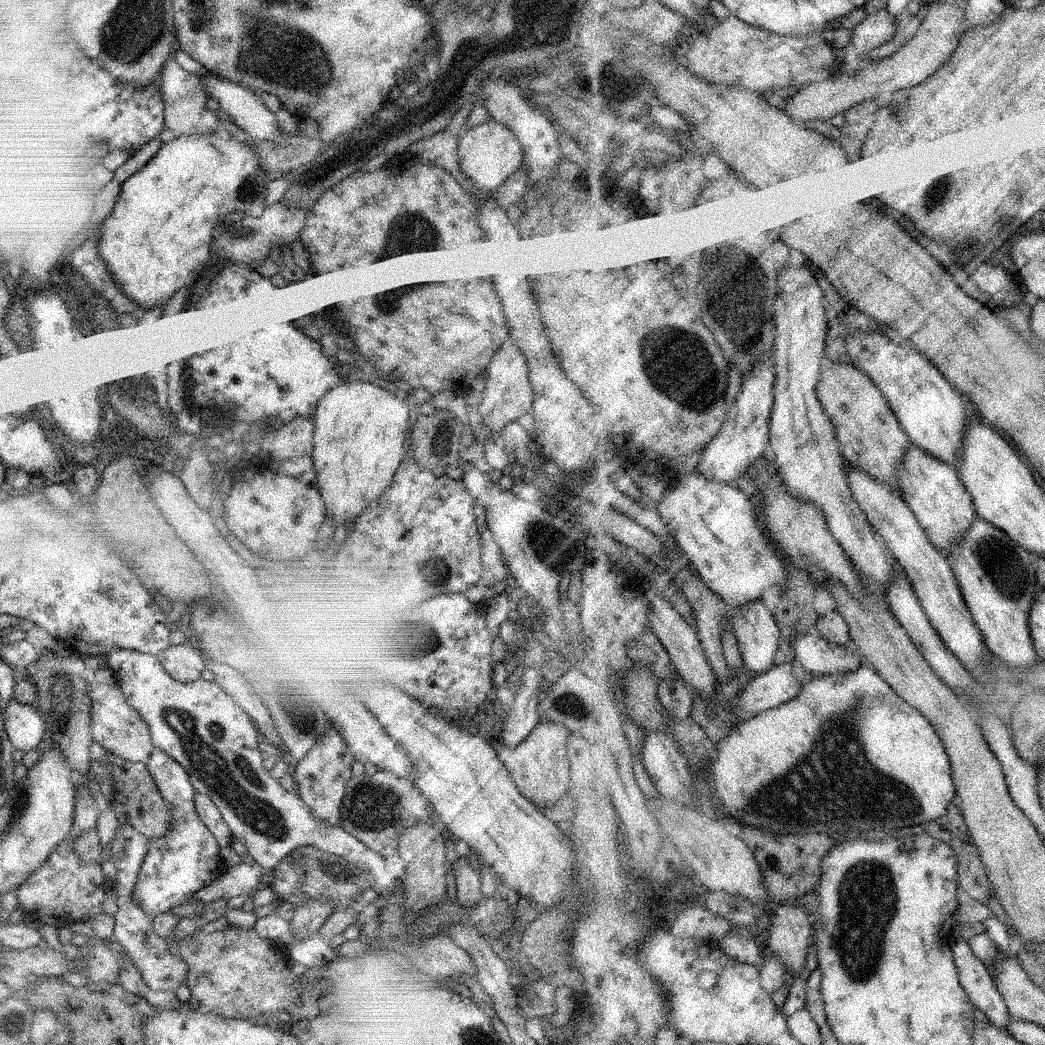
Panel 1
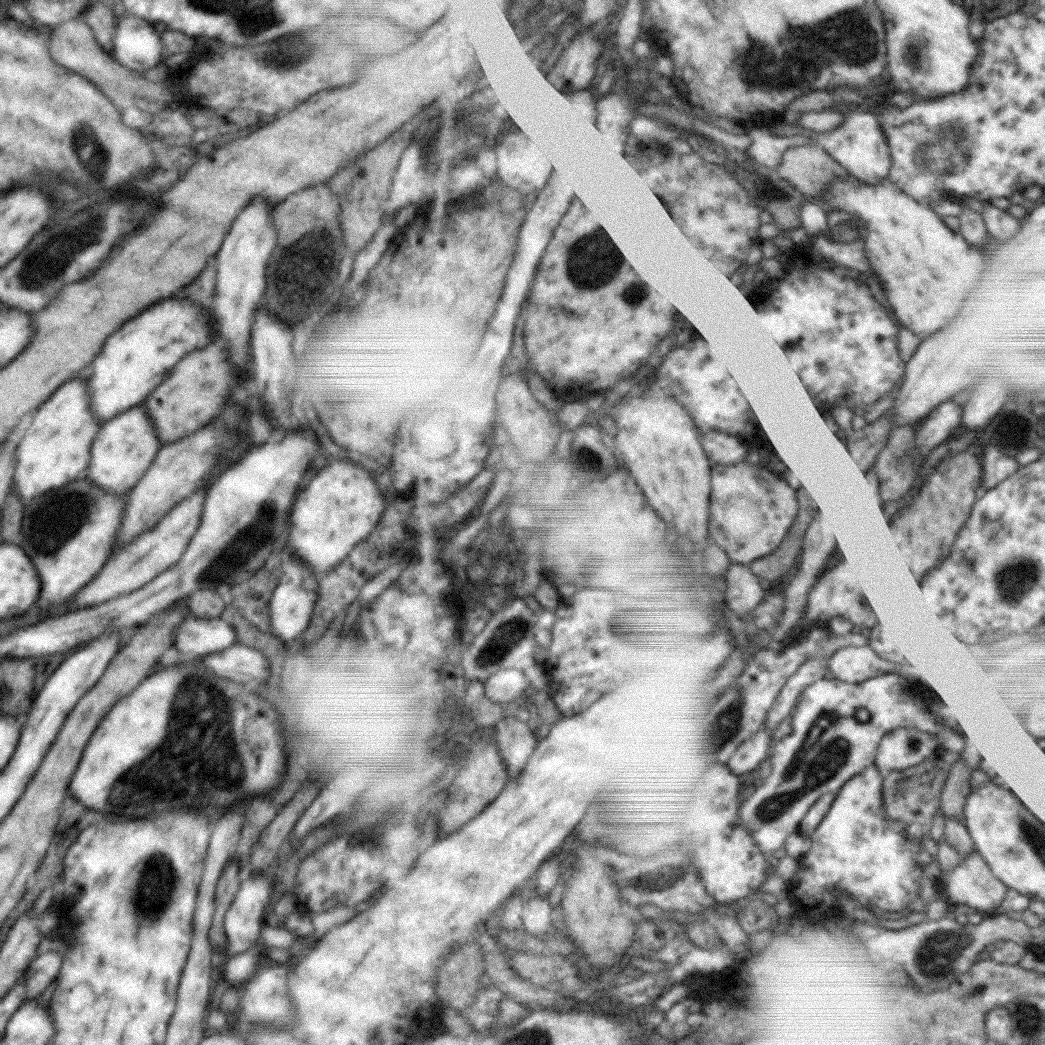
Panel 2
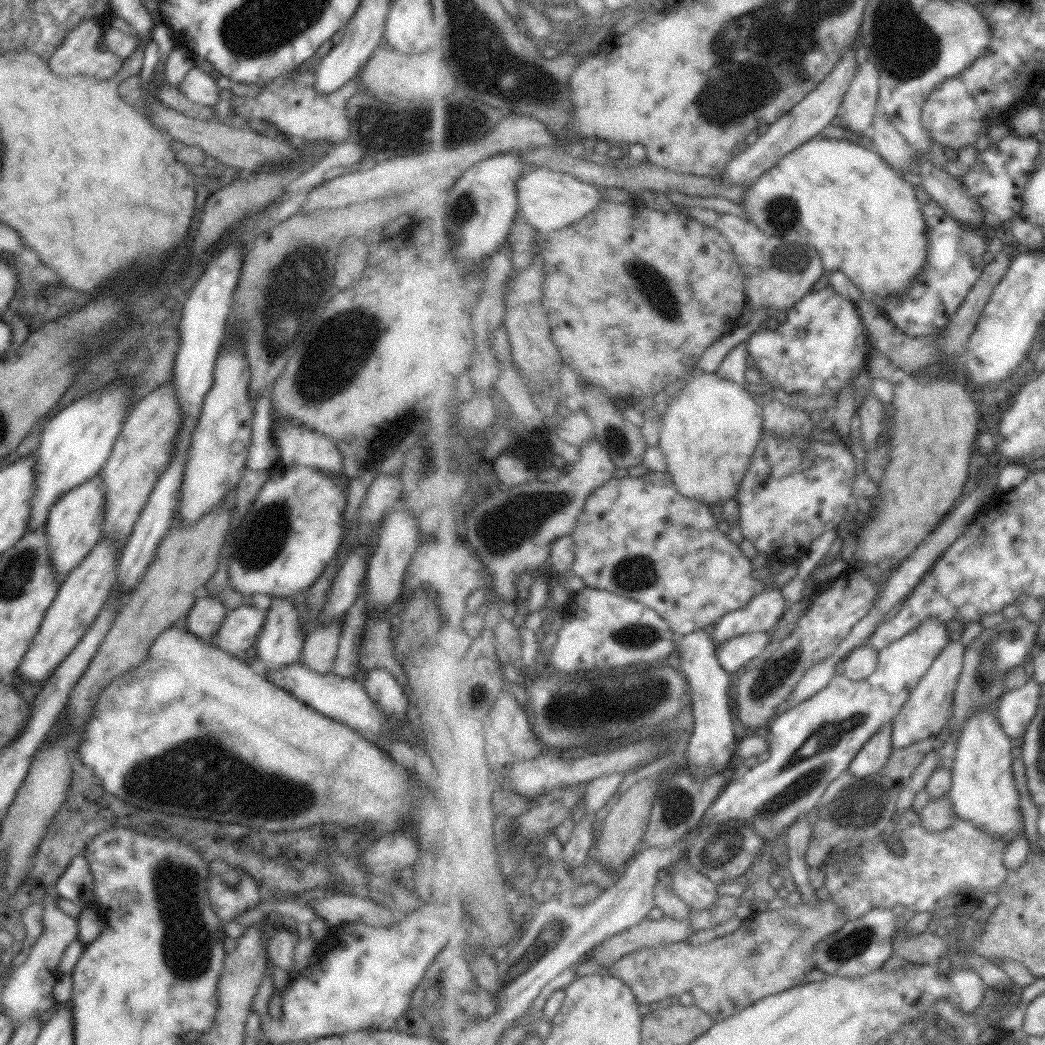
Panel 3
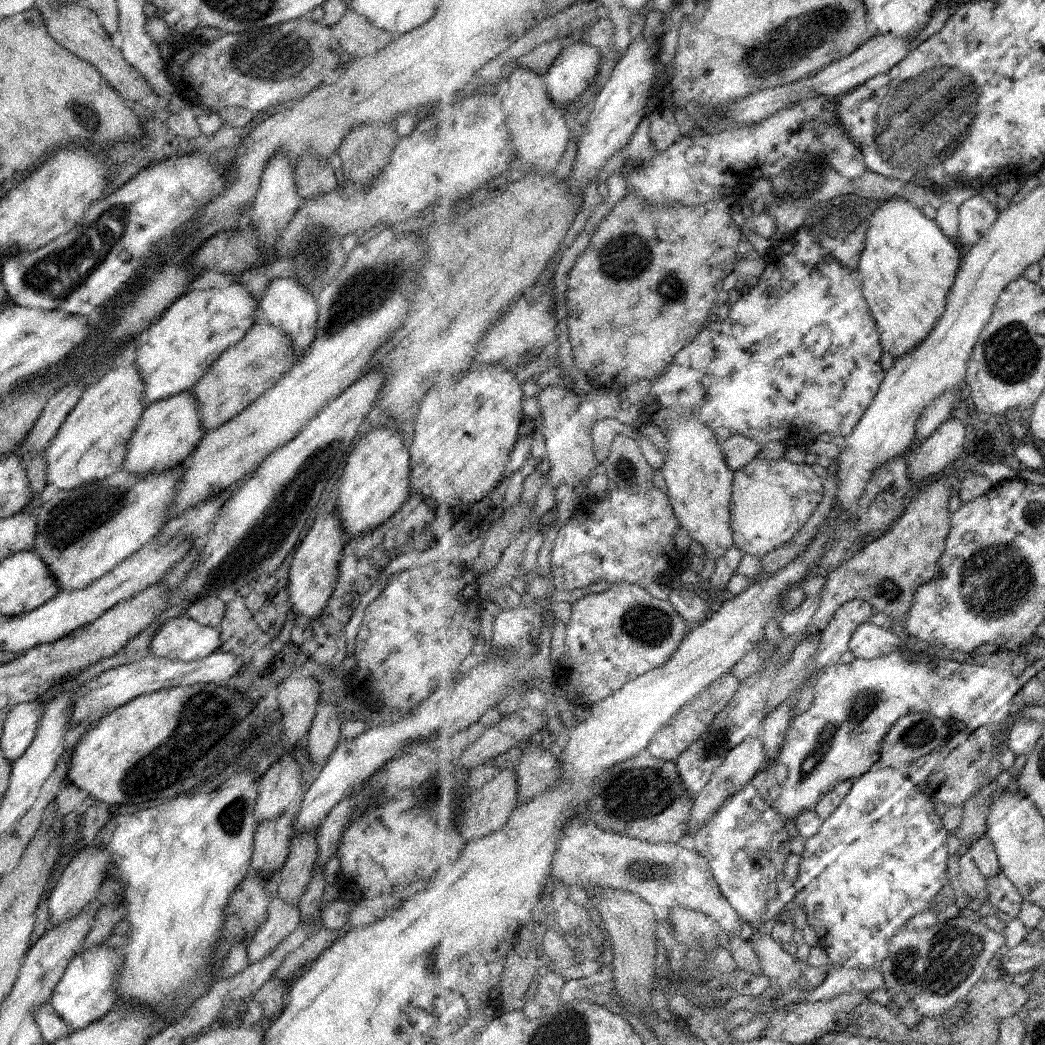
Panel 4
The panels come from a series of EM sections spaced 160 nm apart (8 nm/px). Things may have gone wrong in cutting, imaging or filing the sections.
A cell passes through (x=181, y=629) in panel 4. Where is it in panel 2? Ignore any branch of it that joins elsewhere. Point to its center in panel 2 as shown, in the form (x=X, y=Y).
(x=194, y=638)

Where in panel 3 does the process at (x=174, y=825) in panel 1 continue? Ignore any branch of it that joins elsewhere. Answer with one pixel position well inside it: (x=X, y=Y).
(x=875, y=756)

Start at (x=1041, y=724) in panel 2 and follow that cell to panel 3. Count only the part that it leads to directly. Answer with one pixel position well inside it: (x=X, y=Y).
(x=1019, y=708)

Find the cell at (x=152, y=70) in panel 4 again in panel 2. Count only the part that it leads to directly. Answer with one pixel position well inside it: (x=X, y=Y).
(x=137, y=48)

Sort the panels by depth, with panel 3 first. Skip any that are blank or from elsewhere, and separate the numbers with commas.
3, 1, 2, 4

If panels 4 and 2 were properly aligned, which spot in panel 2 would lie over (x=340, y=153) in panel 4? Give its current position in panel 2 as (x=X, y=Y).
(x=346, y=154)

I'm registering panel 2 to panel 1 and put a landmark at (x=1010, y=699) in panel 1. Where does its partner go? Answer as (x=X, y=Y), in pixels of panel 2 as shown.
(x=41, y=670)

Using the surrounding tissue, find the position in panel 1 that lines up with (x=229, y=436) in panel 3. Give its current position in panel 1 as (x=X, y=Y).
(x=802, y=451)

